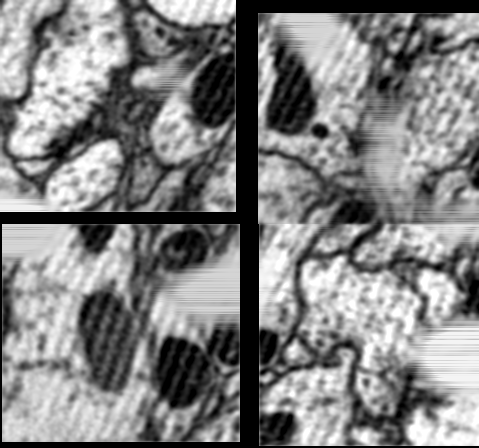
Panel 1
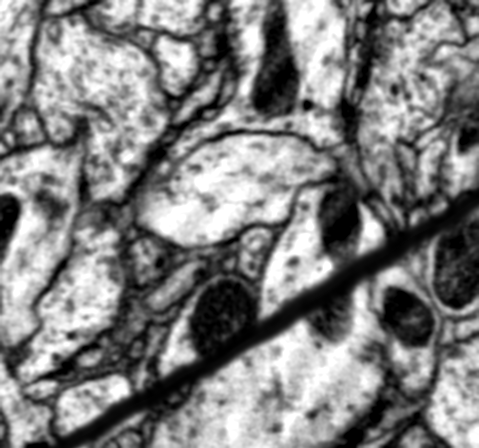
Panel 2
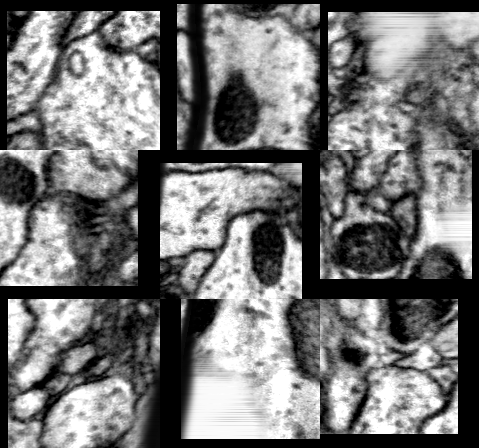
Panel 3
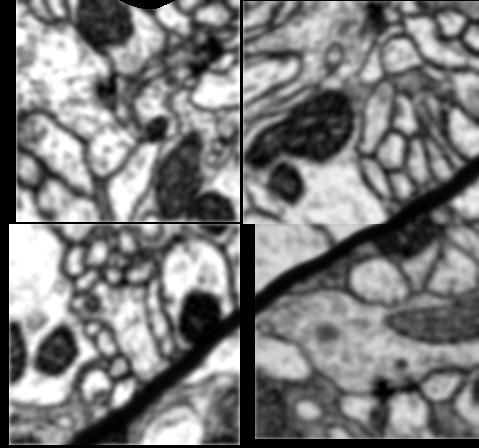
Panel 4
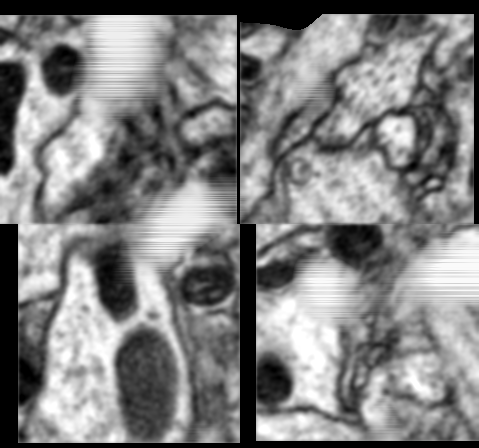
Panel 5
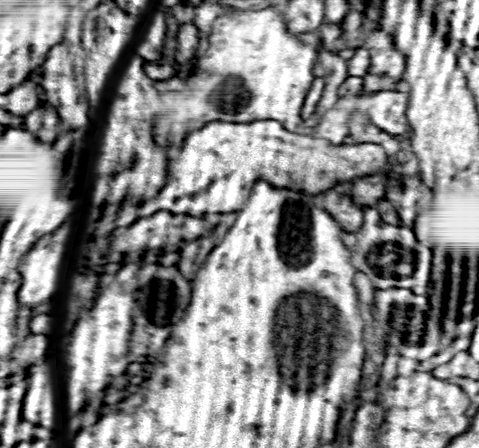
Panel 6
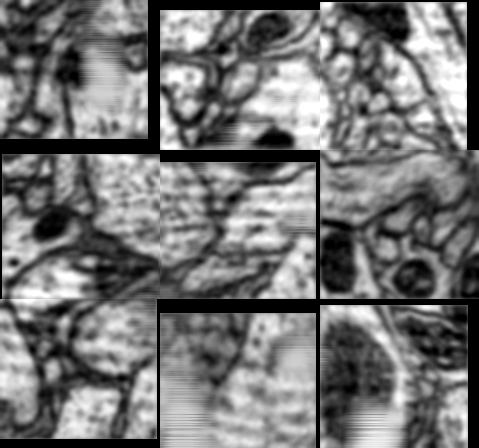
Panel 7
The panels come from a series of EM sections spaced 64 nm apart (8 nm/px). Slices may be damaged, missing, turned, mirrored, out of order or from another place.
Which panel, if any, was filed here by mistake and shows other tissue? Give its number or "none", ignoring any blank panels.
4

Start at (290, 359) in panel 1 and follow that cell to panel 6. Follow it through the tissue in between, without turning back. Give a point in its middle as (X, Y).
(47, 126)

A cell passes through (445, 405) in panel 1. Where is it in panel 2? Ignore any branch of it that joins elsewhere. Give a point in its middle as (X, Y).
(240, 180)

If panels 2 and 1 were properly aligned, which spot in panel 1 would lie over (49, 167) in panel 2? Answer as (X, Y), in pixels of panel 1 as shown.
(323, 390)

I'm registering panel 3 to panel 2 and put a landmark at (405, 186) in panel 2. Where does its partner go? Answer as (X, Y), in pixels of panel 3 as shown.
(349, 170)

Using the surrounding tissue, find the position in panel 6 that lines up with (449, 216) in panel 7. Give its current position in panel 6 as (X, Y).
(410, 205)

